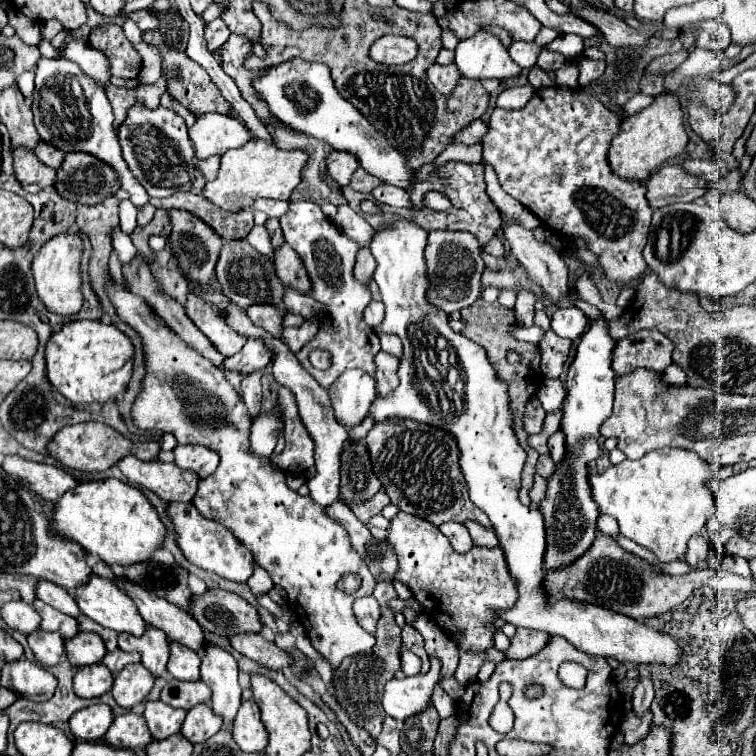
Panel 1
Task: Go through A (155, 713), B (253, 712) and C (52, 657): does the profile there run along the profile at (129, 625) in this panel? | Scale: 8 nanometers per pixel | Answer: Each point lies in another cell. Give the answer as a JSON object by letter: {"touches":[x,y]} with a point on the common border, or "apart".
{"A":"apart","B":"apart","C":"apart"}

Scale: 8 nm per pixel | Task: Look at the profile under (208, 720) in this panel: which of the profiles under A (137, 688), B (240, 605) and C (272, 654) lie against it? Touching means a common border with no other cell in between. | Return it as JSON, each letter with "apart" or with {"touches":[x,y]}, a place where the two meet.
{"A":"apart","B":"apart","C":"apart"}

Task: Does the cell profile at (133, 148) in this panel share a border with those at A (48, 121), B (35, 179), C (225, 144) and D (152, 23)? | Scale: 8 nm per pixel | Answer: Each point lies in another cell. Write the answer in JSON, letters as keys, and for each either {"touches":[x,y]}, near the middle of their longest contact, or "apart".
{"A":{"touches":[128,167]},"B":"apart","C":{"touches":[192,144]},"D":"apart"}

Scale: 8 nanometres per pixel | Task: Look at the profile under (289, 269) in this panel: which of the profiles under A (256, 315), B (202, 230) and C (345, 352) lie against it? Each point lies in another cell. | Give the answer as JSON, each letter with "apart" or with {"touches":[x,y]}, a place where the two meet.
{"A":"apart","B":"apart","C":{"touches":[303,265]}}

